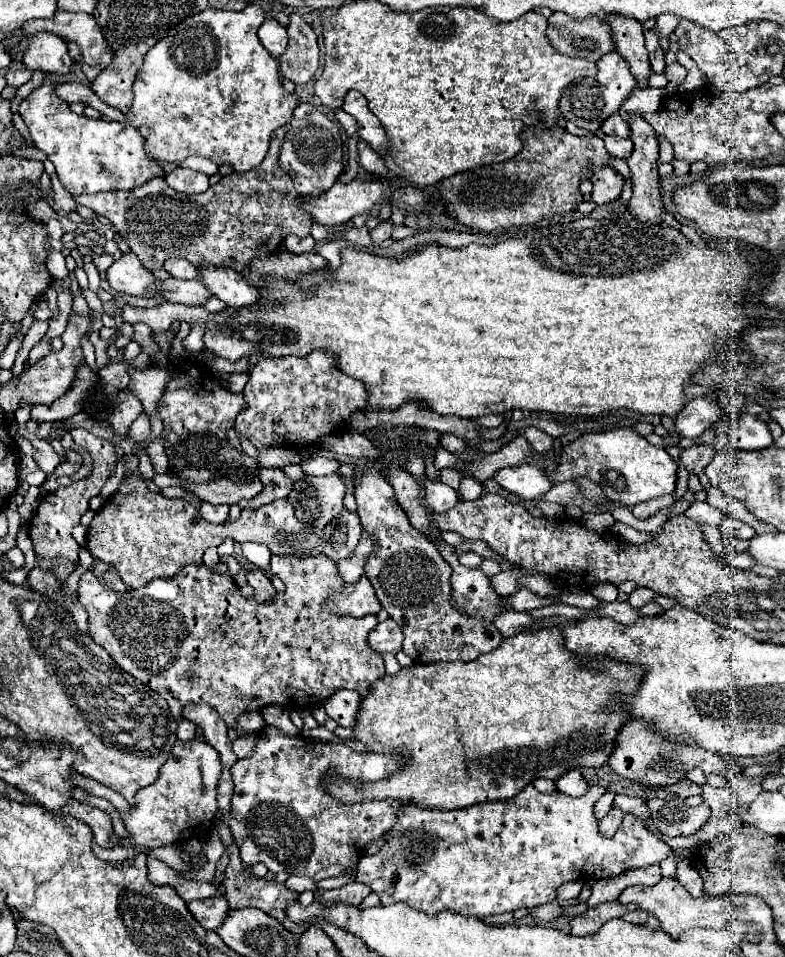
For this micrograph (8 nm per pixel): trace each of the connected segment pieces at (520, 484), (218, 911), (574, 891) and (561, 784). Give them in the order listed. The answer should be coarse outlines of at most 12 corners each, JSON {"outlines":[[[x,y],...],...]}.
{"outlines":[[[531,464],[497,470],[493,478],[525,500],[537,500],[553,480]],[[225,898],[195,900],[187,908],[205,930],[217,930],[229,910]],[[565,882],[557,890],[557,902],[577,900],[583,882]],[[569,770],[555,784],[569,796],[587,794],[579,770]]]}

